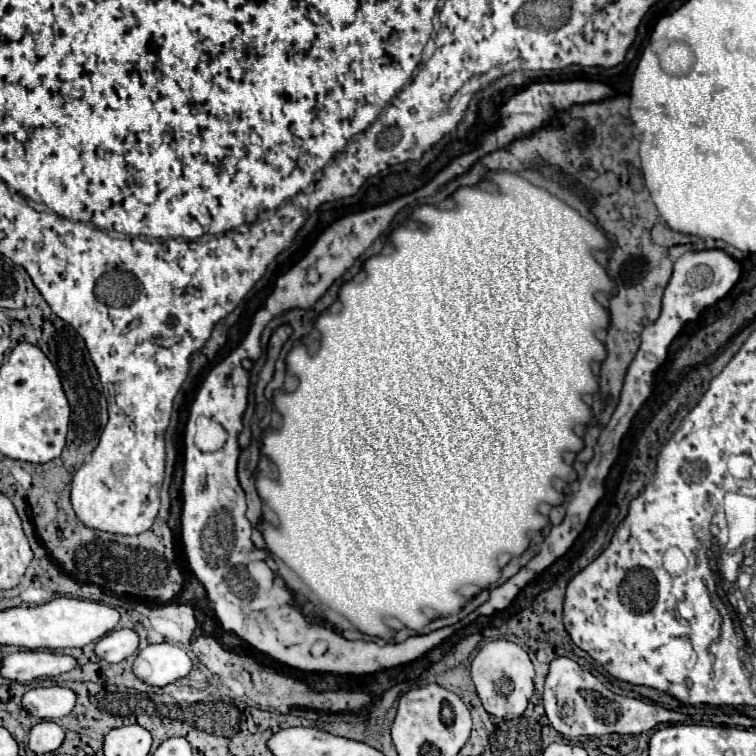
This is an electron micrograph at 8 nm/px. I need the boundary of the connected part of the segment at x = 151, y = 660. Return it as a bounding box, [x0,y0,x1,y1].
[132,643,192,687]

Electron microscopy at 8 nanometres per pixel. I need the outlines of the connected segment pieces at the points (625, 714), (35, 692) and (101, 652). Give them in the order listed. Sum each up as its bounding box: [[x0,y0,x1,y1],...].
[[544,657,686,740],[20,687,76,721],[94,629,138,663]]

